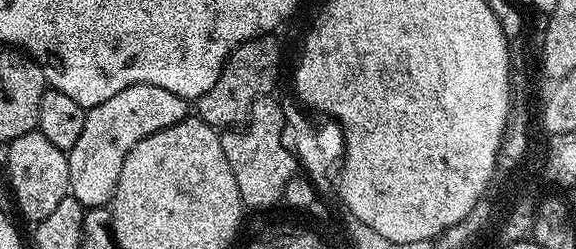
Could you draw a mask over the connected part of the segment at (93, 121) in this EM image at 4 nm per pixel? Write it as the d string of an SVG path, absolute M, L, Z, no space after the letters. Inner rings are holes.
M132 85L128 89L120 89L116 97L108 97L108 101L89 108L84 130L66 156L70 194L87 209L113 203L120 169L124 169L124 157L128 157L144 137L152 137L152 133L160 133L160 129L168 129L184 121L191 111L187 100L176 93L168 93L168 89L160 89L160 85Z

